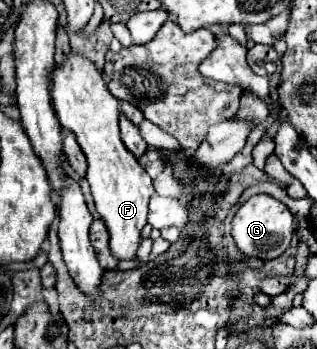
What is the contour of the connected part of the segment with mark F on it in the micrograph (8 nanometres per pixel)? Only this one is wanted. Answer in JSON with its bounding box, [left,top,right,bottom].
[52,55,154,261]

